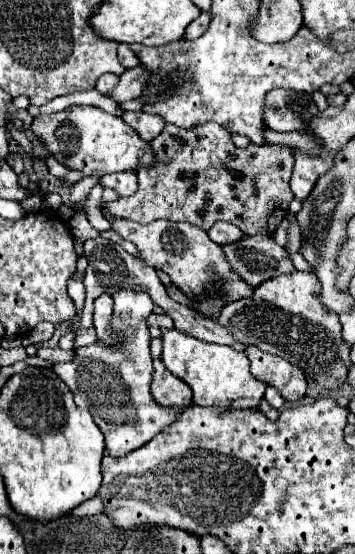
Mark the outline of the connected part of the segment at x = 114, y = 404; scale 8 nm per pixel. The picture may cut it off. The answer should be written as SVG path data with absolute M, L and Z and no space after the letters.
M128 289L116 291L112 299L112 329L124 335L124 349L102 349L102 345L96 341L88 347L76 349L72 361L56 363L52 369L70 387L76 405L92 413L94 423L104 435L106 451L110 455L126 455L168 427L180 411L156 405L150 395L152 355L146 319L154 307L152 299L146 293L130 293Z

